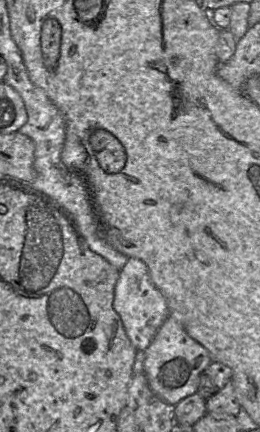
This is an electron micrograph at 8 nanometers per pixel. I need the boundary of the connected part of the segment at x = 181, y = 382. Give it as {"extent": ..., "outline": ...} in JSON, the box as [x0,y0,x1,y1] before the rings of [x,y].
{"extent":[144,315,212,405],"outline":[[[173,315],[166,318],[144,353],[144,374],[150,388],[172,405],[198,391],[200,375],[212,362],[209,351],[189,336]]]}

